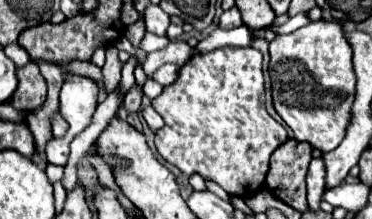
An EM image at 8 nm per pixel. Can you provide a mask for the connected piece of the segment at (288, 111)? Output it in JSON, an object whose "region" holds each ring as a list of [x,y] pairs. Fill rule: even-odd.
{"region":[[[318,20],[290,34],[276,36],[270,42],[270,78],[272,78],[274,108],[282,116],[282,120],[292,128],[294,138],[300,142],[310,142],[320,152],[334,150],[344,138],[350,120],[350,106],[354,102],[354,86],[356,86],[354,68],[352,68],[352,46],[346,38],[342,22]]]}

